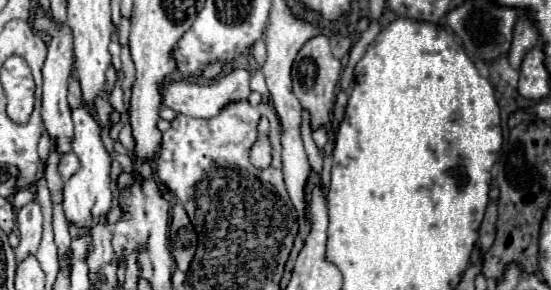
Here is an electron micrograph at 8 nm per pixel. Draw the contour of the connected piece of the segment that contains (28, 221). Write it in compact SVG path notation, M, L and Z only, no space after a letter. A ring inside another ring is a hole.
M30 202L16 212L16 230L20 246L16 248L16 260L20 262L28 254L36 254L42 238L42 208L38 202Z

